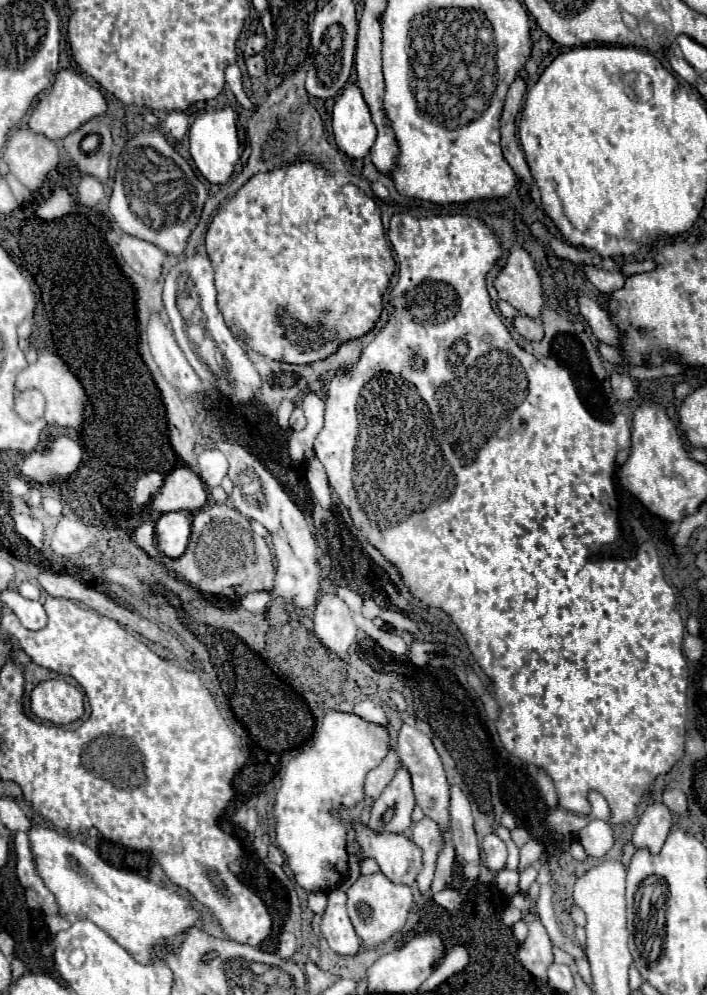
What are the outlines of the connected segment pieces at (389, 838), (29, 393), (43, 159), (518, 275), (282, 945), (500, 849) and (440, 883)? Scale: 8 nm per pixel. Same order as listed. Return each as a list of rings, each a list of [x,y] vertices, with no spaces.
[[[353,820],[353,830],[355,830],[355,842],[359,844],[359,854],[357,856],[349,854],[349,874],[343,882],[339,882],[337,886],[339,890],[345,892],[345,888],[349,888],[357,881],[360,876],[360,863],[365,858],[373,858],[379,864],[381,872],[395,884],[411,886],[415,882],[417,874],[421,872],[421,850],[413,840],[395,832],[375,832],[369,826],[365,826],[361,820]]]
[[[25,390],[15,396],[15,412],[21,420],[33,422],[43,416],[45,412],[45,398],[39,394],[39,390]]]
[[[21,128],[9,138],[3,160],[25,188],[39,190],[47,174],[57,168],[59,152],[55,142],[43,138],[43,134]]]
[[[511,250],[505,268],[495,280],[499,298],[529,318],[539,318],[545,306],[545,290],[537,274],[535,262],[525,250]]]
[[[283,932],[281,938],[279,938],[279,956],[283,960],[289,960],[297,950],[297,940],[291,932]]]
[[[489,834],[483,840],[483,852],[485,852],[485,866],[491,872],[499,872],[505,868],[507,862],[507,846],[497,834]]]
[[[447,842],[447,850],[443,850],[443,854],[439,854],[439,862],[437,862],[437,870],[435,870],[431,892],[439,892],[451,882],[453,864],[455,864],[455,850],[453,850],[451,842]]]

